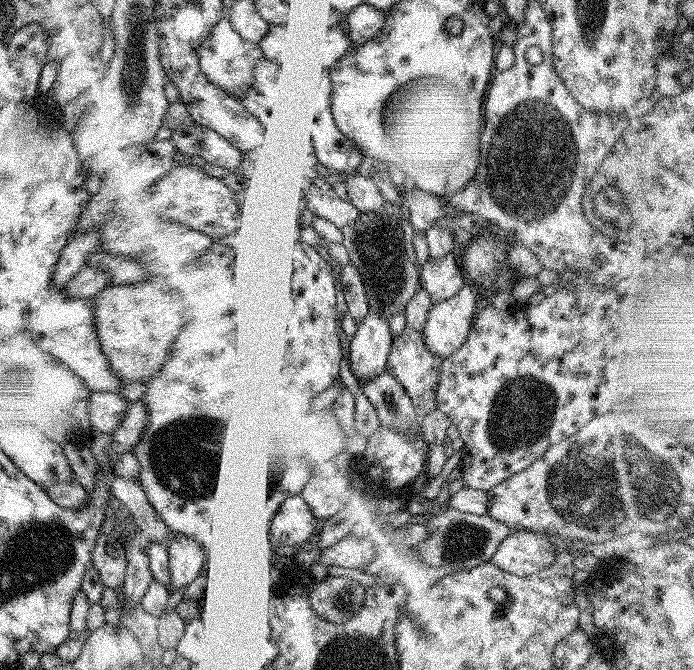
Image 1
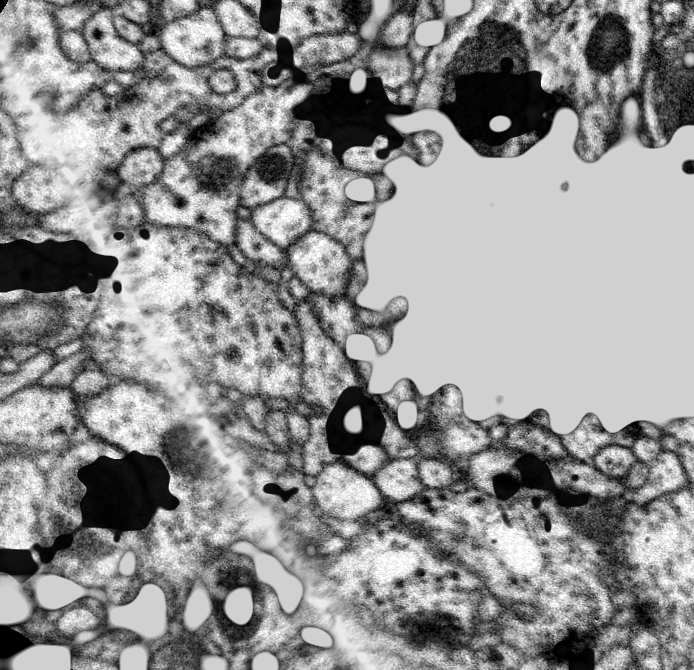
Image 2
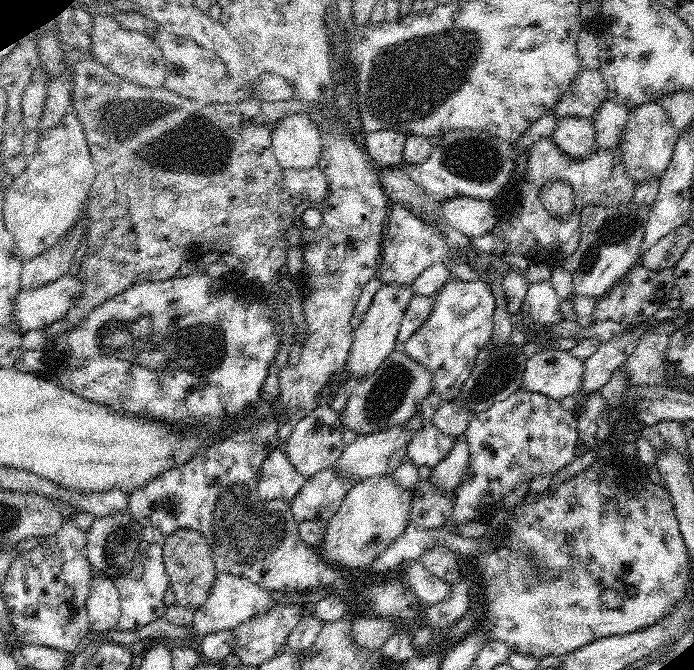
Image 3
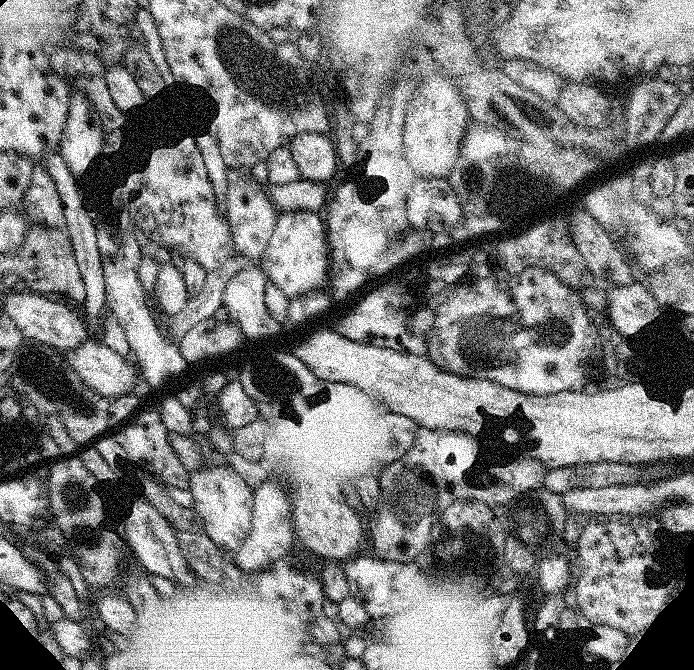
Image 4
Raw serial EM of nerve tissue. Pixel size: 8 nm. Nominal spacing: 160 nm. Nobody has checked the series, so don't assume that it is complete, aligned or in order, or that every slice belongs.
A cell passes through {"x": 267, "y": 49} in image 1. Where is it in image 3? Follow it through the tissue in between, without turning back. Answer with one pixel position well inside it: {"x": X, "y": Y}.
{"x": 574, "y": 136}

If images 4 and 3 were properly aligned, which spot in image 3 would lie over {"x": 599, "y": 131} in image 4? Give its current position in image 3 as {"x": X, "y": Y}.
{"x": 133, "y": 76}

